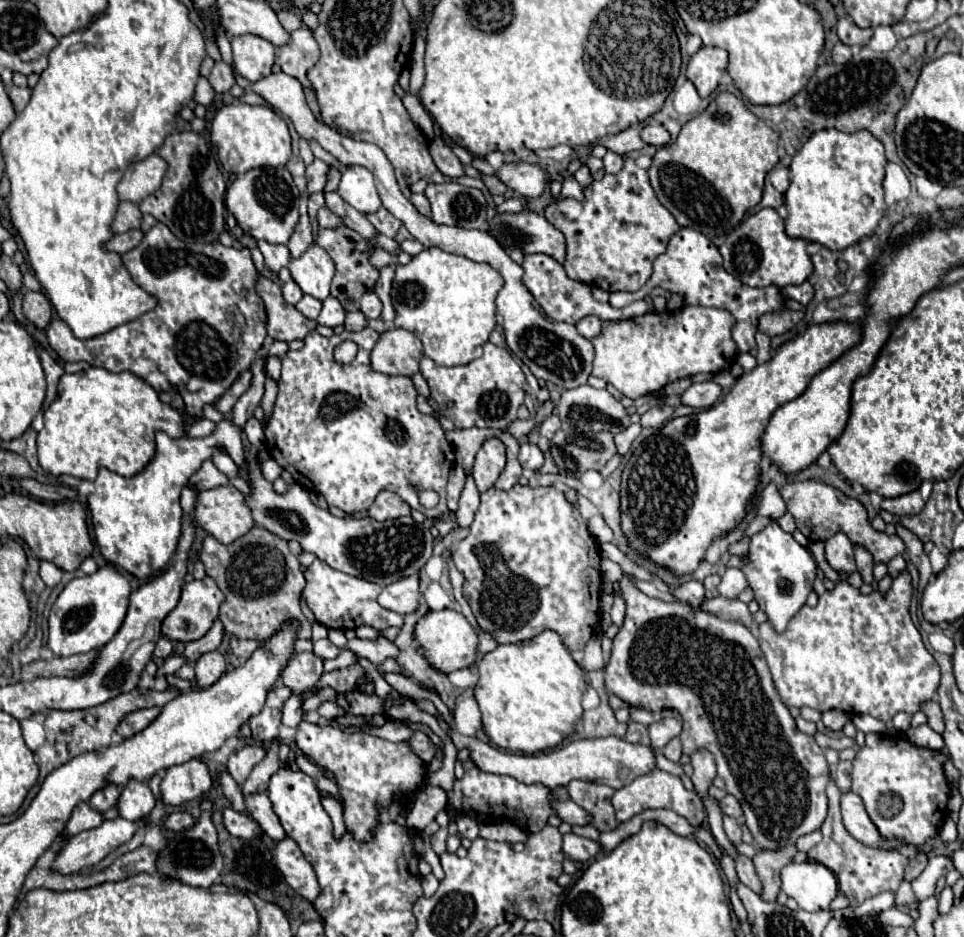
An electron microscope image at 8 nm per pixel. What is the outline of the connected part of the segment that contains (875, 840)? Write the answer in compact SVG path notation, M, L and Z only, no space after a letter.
M854 791L842 793L840 805L842 805L844 827L848 829L848 833L852 837L862 841L864 845L878 847L878 849L894 849L894 847L904 843L904 841L884 841L880 837L880 833L876 833L876 827L872 825L870 817L868 817L868 813L864 809L864 803L860 801L860 797Z

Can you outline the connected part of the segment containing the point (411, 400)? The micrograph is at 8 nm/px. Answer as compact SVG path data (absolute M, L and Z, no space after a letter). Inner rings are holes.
M364 327L364 329L358 331L358 333L340 331L340 333L332 335L332 337L322 337L322 335L318 335L316 331L310 331L310 333L304 337L304 347L302 347L302 349L298 349L298 351L288 351L288 355L282 359L282 377L280 377L280 383L278 383L278 399L276 399L276 403L274 403L274 415L272 415L270 423L268 423L268 427L264 429L264 431L266 431L266 447L268 447L268 453L270 453L270 457L272 457L282 469L286 469L288 473L292 473L292 477L296 479L298 485L302 485L302 487L308 489L308 491L314 491L314 493L324 495L324 499L328 501L330 507L338 507L338 509L342 509L342 511L346 511L346 513L366 511L366 509L372 505L374 497L376 497L380 491L388 489L388 491L398 493L412 509L422 511L426 517L438 517L438 515L442 515L442 513L448 511L448 507L446 507L446 483L448 483L448 473L450 473L450 469L452 469L452 465L454 465L452 445L448 443L448 439L446 439L446 435L444 435L444 429L440 427L438 419L436 419L434 415L422 415L422 413L418 411L418 407L416 407L416 389L414 389L412 379L408 379L408 377L392 377L392 375L384 375L384 373L374 373L374 371L372 371L372 367L370 367L370 351L372 351L372 345L376 343L376 337L378 337L378 333L376 333L374 329L370 329L370 327ZM346 339L350 339L350 341L354 341L354 343L358 345L358 355L356 355L356 359L354 359L350 365L338 365L338 363L334 361L334 355L332 355L332 353L334 353L334 347L336 347L340 341L346 341ZM414 485L418 485L420 489L432 489L432 491L436 491L436 493L440 495L438 507L434 507L434 509L424 509L424 507L420 505L420 501L418 501L418 493L416 493Z

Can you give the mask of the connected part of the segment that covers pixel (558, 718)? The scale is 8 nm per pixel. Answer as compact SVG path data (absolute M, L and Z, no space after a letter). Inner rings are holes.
M544 631L538 637L514 645L498 645L492 653L486 653L478 663L480 681L474 689L476 701L482 711L482 723L486 735L494 745L510 751L538 753L554 749L568 735L574 733L574 723L582 717L582 695L586 691L586 679L582 667L572 659L570 651L554 631Z

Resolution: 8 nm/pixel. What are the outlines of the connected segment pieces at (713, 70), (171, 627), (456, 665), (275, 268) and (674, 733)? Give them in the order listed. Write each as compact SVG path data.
M702 47L696 55L692 55L686 75L698 89L700 97L708 97L720 83L726 73L728 53L720 47Z
M206 575L200 581L186 583L178 605L162 621L164 637L180 643L190 643L204 637L218 617L218 607L222 601L224 595L212 577Z
M442 609L442 611L426 613L416 625L416 639L426 649L428 663L442 673L466 669L466 667L474 665L478 661L478 655L480 655L476 631L468 623L468 619L454 609Z
M258 241L258 249L264 255L264 265L272 273L278 273L280 269L288 267L290 257L288 257L288 247L286 245L272 245L266 241Z
M666 717L658 723L650 725L650 739L652 739L652 747L654 749L662 749L670 739L678 737L682 731L682 725L674 719L674 717Z

